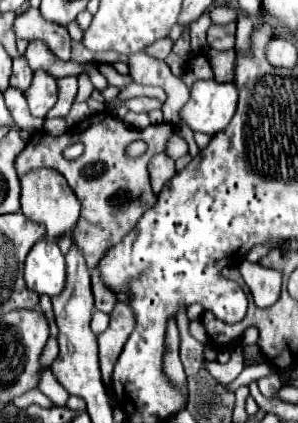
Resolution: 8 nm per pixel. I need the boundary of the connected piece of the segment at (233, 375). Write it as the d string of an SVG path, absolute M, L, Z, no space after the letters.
M241 343L235 344L231 349L231 355L229 361L225 365L213 361L213 363L205 363L207 371L223 385L231 383L237 379L237 375L243 371L245 363L243 363L243 345Z

